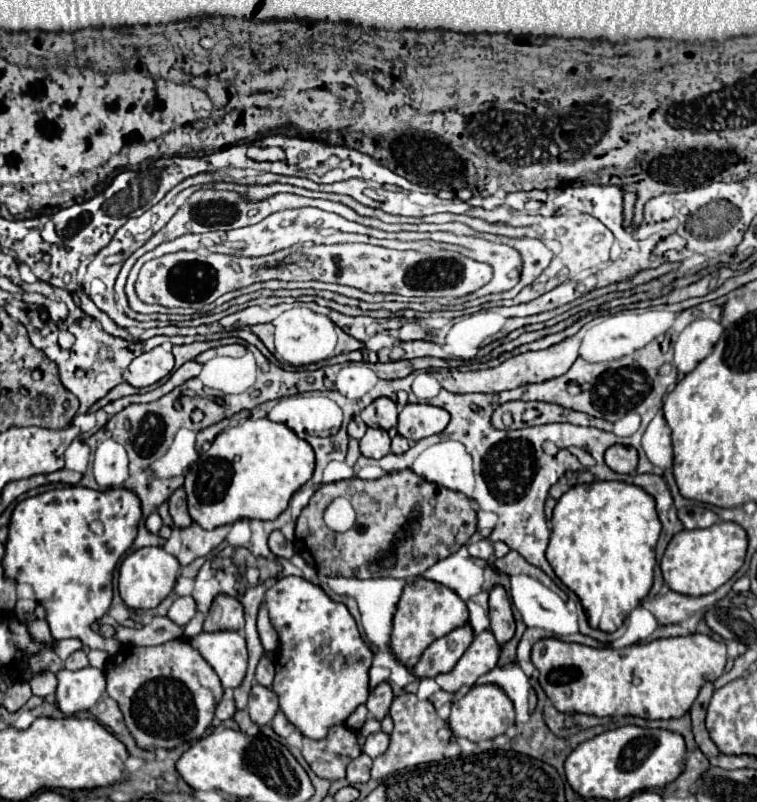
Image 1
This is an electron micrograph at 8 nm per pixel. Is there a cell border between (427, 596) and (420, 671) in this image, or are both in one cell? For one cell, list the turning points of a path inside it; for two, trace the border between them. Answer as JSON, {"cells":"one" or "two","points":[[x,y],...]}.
{"cells":"two","points":[[412,672],[422,653],[436,639],[444,637],[444,635],[454,631],[454,629],[458,629],[458,627],[464,627],[464,625],[469,624]]}

